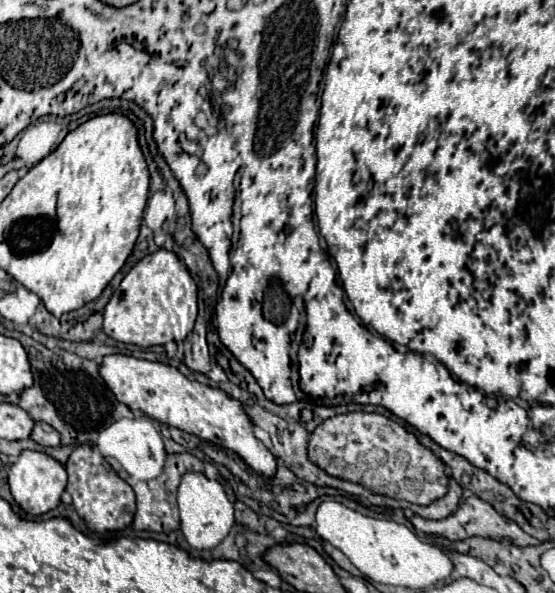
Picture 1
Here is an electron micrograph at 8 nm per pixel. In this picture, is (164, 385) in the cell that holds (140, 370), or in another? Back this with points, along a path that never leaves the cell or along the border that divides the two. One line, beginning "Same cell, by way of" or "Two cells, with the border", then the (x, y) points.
Same cell, by way of (148, 367)

